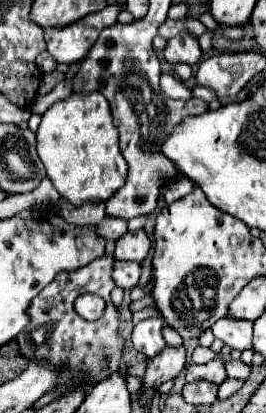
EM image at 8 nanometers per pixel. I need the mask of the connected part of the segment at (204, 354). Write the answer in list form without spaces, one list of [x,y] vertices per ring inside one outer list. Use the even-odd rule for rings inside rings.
[[[200,345],[196,347],[194,353],[192,353],[192,361],[194,361],[194,363],[208,363],[208,361],[212,361],[214,357],[216,357],[216,353],[214,353],[212,349]]]

